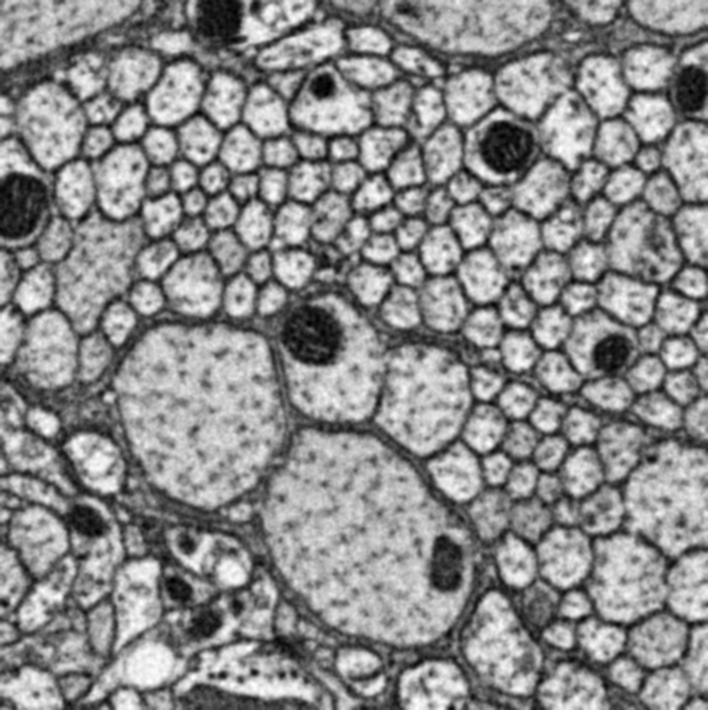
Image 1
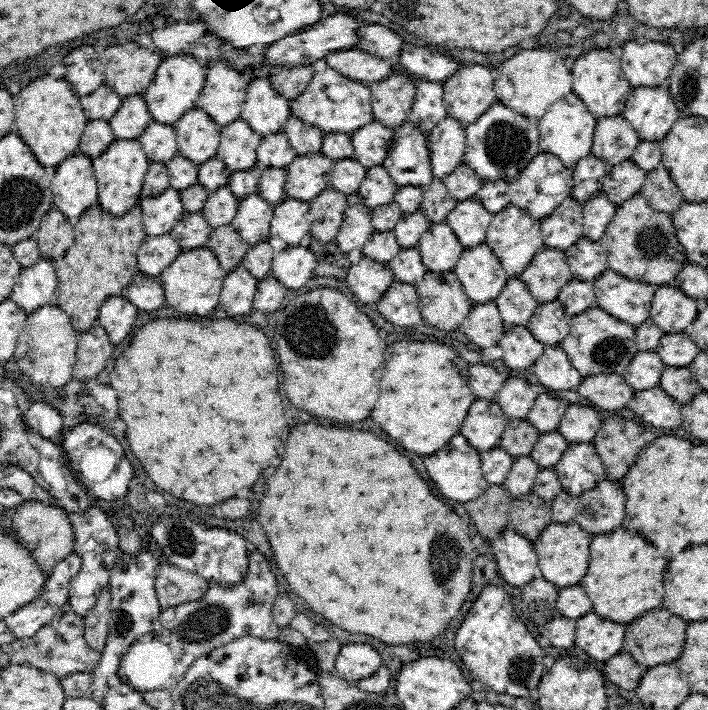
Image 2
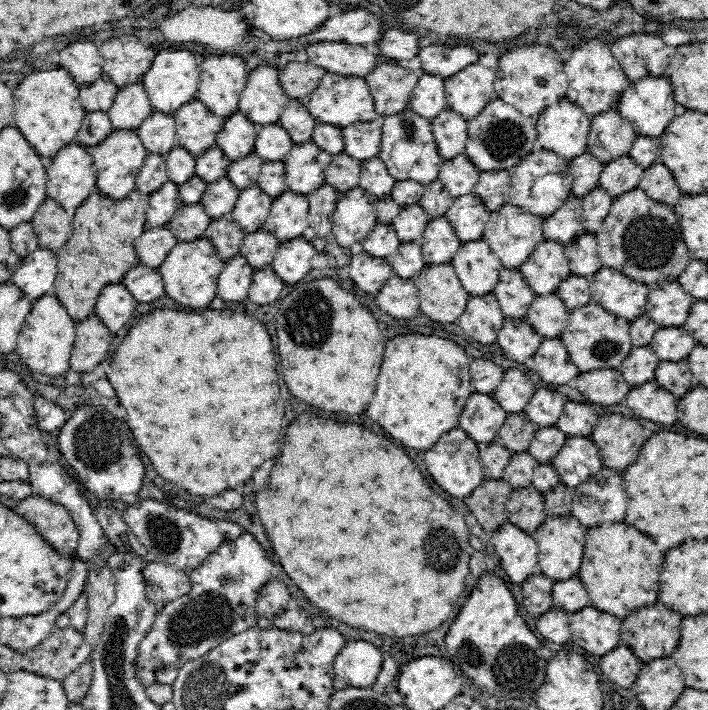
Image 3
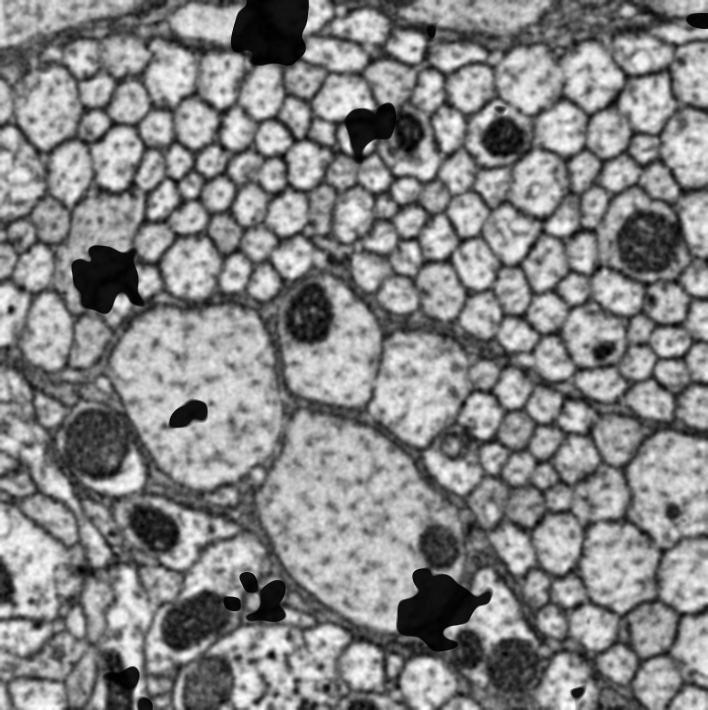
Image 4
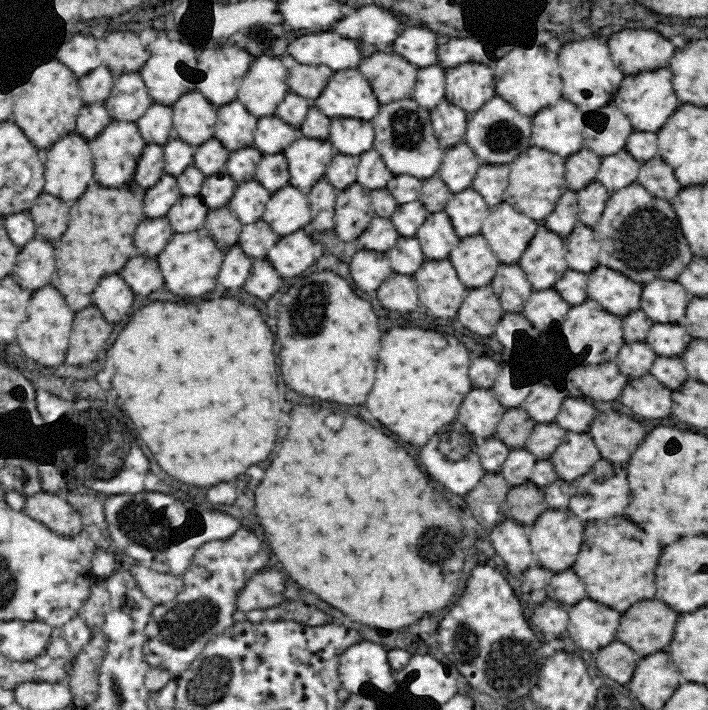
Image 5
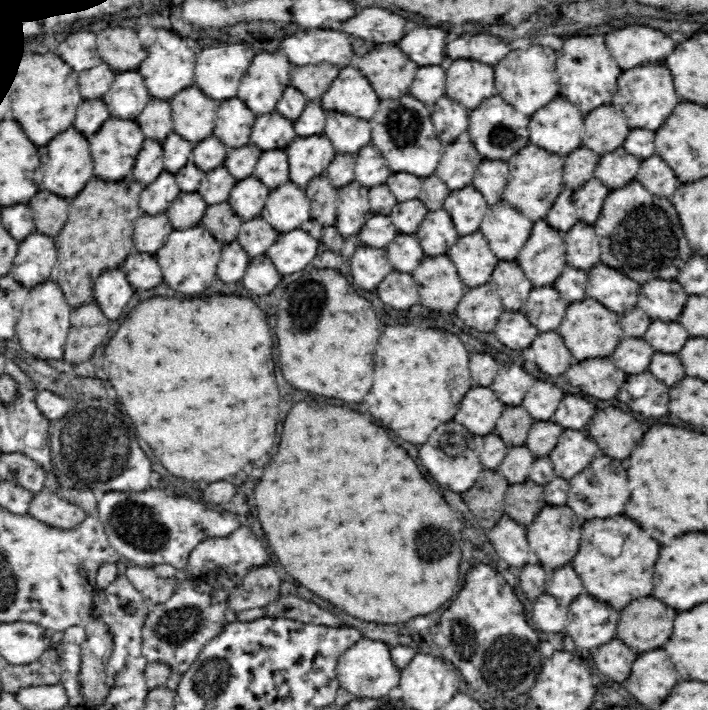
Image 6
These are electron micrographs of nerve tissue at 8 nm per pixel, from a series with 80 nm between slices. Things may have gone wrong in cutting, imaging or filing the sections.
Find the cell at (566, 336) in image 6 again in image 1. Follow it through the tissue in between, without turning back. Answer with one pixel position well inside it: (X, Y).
(597, 341)

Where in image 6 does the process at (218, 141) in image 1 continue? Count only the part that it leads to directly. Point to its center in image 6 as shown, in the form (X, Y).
(193, 114)

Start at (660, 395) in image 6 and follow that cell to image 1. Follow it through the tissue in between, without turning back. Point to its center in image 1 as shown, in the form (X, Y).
(655, 409)

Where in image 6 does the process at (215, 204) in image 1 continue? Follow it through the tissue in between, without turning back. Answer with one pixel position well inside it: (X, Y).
(215, 188)

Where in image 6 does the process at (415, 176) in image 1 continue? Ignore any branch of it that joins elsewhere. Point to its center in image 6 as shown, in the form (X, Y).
(403, 131)

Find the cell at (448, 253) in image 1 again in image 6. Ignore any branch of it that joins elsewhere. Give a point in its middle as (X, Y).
(437, 235)

